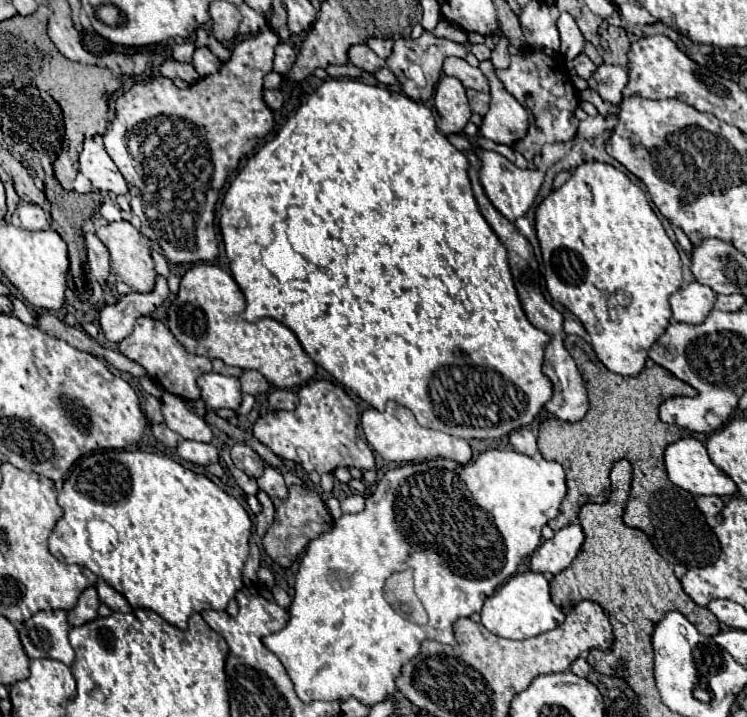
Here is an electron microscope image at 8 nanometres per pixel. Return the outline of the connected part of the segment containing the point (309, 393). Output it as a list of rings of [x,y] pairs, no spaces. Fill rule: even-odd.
[[[326,379],[312,381],[298,389],[298,399],[300,405],[294,411],[268,411],[266,415],[258,417],[254,423],[254,437],[268,445],[282,459],[296,461],[296,449],[307,452],[309,461],[302,462],[298,457],[299,464],[307,473],[316,471],[321,475],[324,471],[334,471],[336,467],[352,465],[360,469],[374,467],[374,455],[358,433],[358,405],[350,399],[342,385]]]

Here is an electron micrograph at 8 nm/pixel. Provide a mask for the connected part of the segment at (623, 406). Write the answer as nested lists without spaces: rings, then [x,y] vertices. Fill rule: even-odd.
[[[584,347],[580,349],[578,359],[578,367],[590,395],[588,413],[576,423],[566,423],[556,417],[540,423],[540,453],[546,459],[562,463],[568,475],[566,499],[562,501],[558,516],[550,520],[548,525],[554,531],[560,531],[562,527],[578,521],[578,511],[584,503],[606,503],[610,497],[612,463],[616,459],[628,459],[634,469],[634,479],[628,507],[624,511],[624,523],[644,531],[654,549],[668,563],[684,565],[686,569],[714,565],[716,557],[720,557],[718,537],[708,527],[704,515],[694,503],[694,497],[666,477],[664,449],[668,443],[680,439],[680,429],[676,425],[662,423],[658,417],[658,407],[662,403],[660,385],[664,385],[664,399],[672,396],[694,397],[696,389],[660,365],[644,369],[640,375],[630,379],[608,371],[600,361],[588,355]]]

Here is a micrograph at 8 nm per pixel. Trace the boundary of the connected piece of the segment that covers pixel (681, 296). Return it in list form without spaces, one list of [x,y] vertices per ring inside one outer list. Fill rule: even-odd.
[[[692,281],[680,287],[672,297],[672,317],[682,323],[702,323],[706,315],[712,311],[716,301],[716,293],[698,281]]]

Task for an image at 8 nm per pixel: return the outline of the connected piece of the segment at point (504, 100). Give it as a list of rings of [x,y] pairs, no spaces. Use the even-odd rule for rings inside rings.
[[[482,61],[480,69],[490,81],[492,99],[490,99],[488,113],[482,117],[482,125],[478,127],[476,139],[484,137],[512,147],[516,139],[522,139],[526,135],[528,111],[510,93],[504,91],[498,77],[494,75],[490,61]]]

